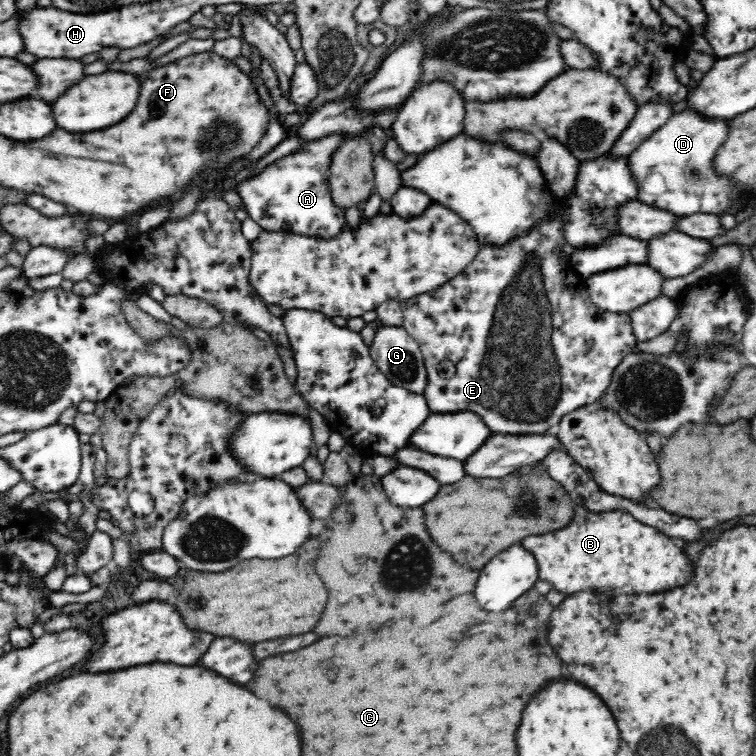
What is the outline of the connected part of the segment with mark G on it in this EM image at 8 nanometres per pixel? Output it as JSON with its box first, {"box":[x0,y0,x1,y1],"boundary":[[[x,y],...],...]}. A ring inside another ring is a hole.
{"box":[369,325,428,394],"boundary":[[[376,325],[375,339],[369,348],[370,357],[378,367],[378,370],[398,388],[403,388],[412,394],[426,392],[428,375],[423,360],[422,350],[418,341],[414,340],[403,326],[379,326]]]}

